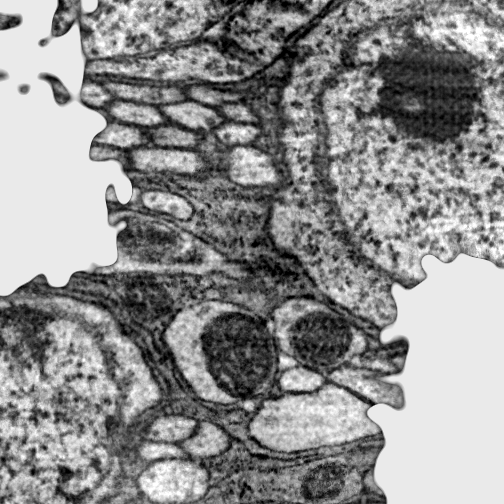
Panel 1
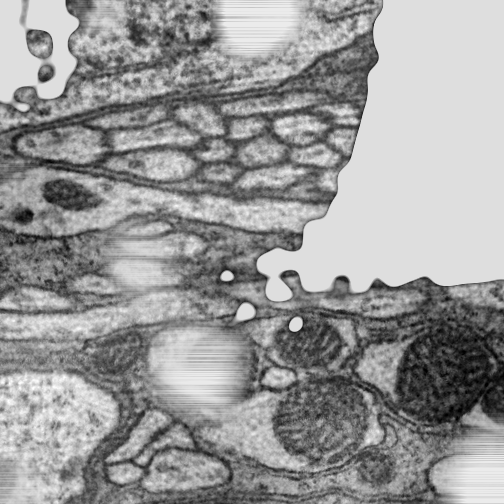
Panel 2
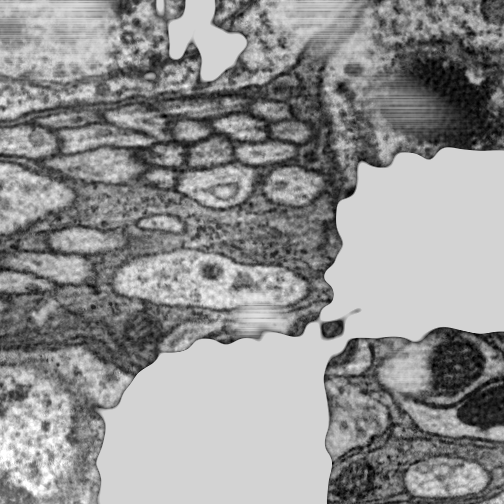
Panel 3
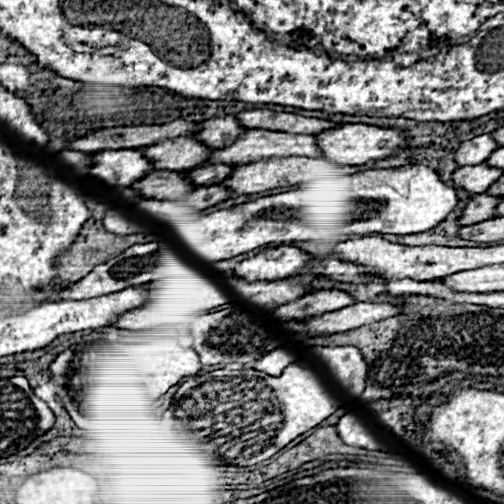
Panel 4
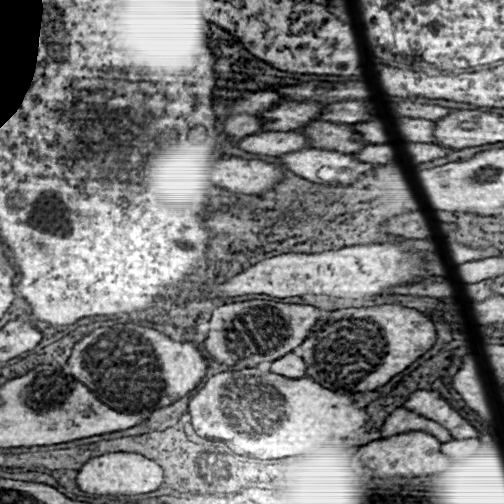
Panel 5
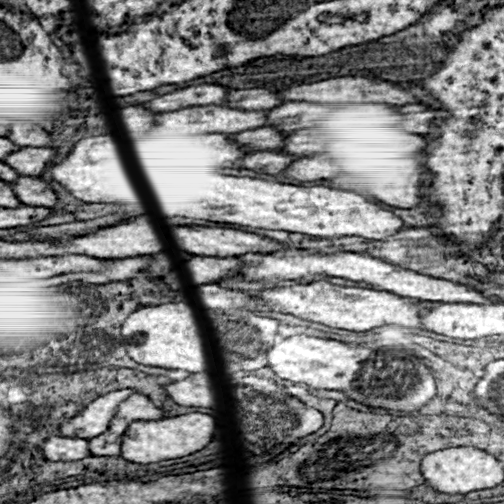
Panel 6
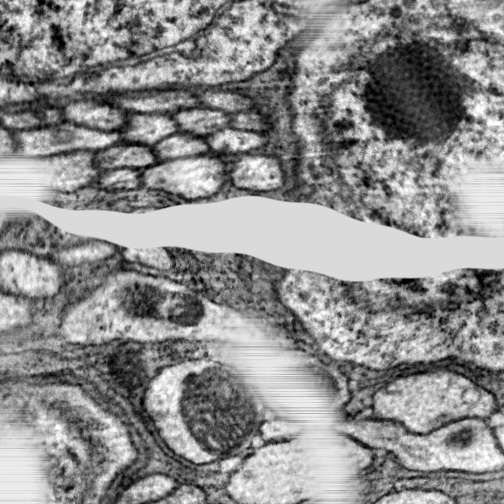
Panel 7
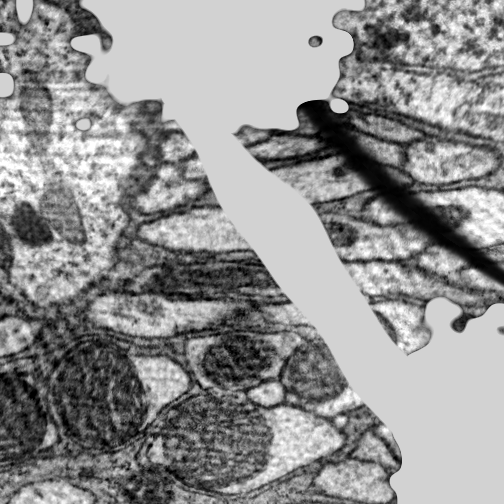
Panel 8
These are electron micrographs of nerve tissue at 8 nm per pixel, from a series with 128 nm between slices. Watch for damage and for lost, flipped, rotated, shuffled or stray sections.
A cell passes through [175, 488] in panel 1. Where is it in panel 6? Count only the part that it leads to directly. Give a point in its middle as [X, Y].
[158, 440]

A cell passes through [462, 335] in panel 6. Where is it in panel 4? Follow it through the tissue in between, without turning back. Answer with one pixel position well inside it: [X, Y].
[16, 334]

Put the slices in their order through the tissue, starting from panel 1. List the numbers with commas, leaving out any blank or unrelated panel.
1, 7, 3, 5, 2, 8, 4, 6

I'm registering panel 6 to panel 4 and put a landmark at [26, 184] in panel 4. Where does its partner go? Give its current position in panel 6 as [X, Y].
[466, 178]

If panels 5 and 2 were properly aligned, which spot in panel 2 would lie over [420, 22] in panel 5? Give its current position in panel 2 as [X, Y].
[90, 31]

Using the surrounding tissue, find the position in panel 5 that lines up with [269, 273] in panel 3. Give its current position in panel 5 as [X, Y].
[298, 261]

